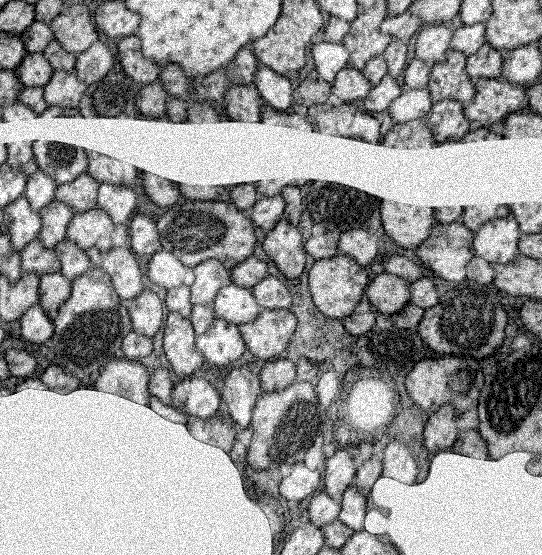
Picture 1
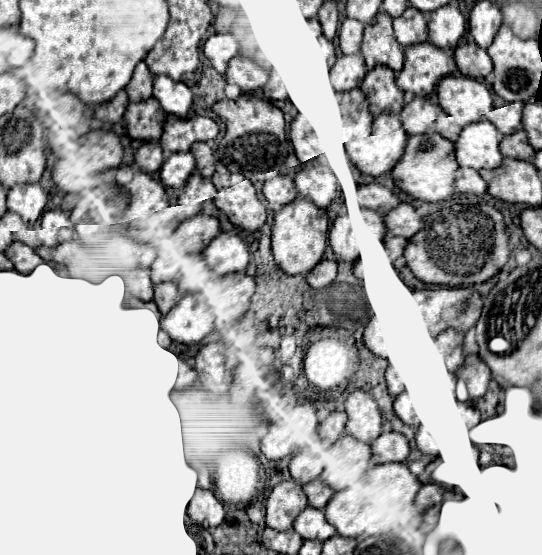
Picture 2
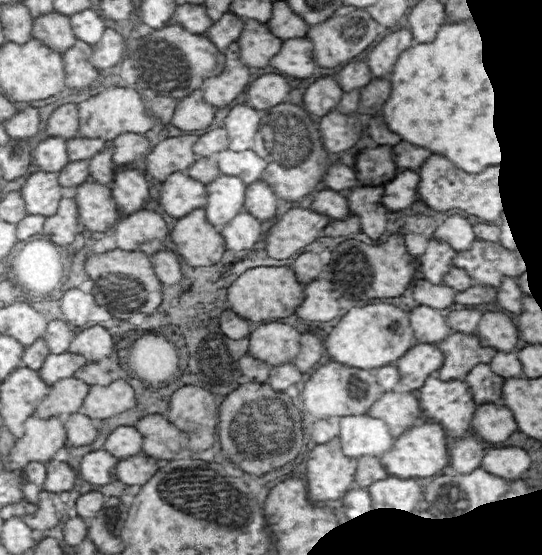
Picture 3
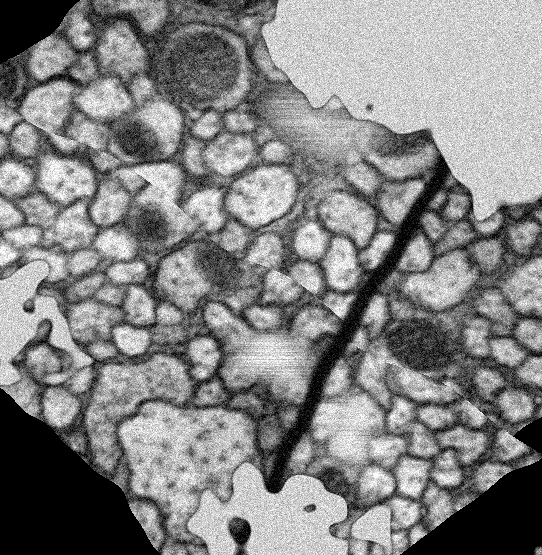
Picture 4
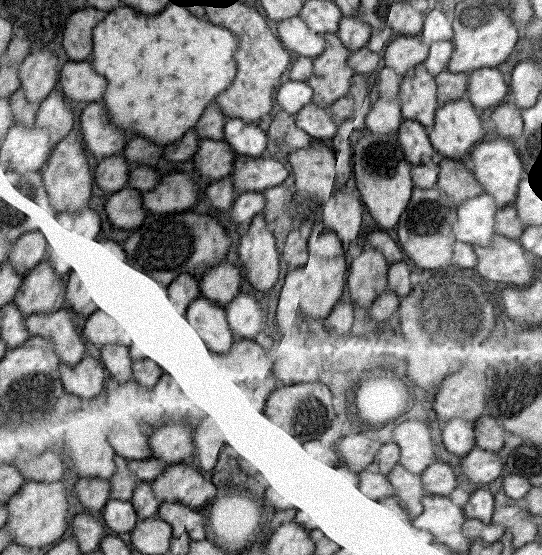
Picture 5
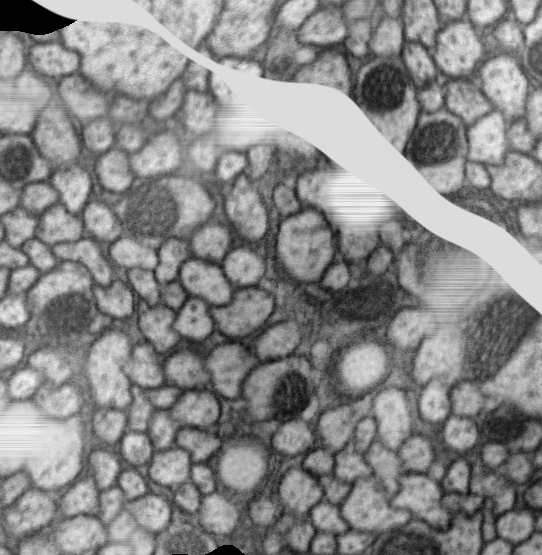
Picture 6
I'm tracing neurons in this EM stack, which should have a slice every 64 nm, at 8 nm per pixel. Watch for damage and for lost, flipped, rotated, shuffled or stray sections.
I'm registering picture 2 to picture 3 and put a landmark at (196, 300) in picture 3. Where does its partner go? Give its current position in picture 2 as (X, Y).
(287, 309)

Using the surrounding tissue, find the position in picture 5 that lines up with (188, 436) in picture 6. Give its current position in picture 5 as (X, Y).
(171, 509)

